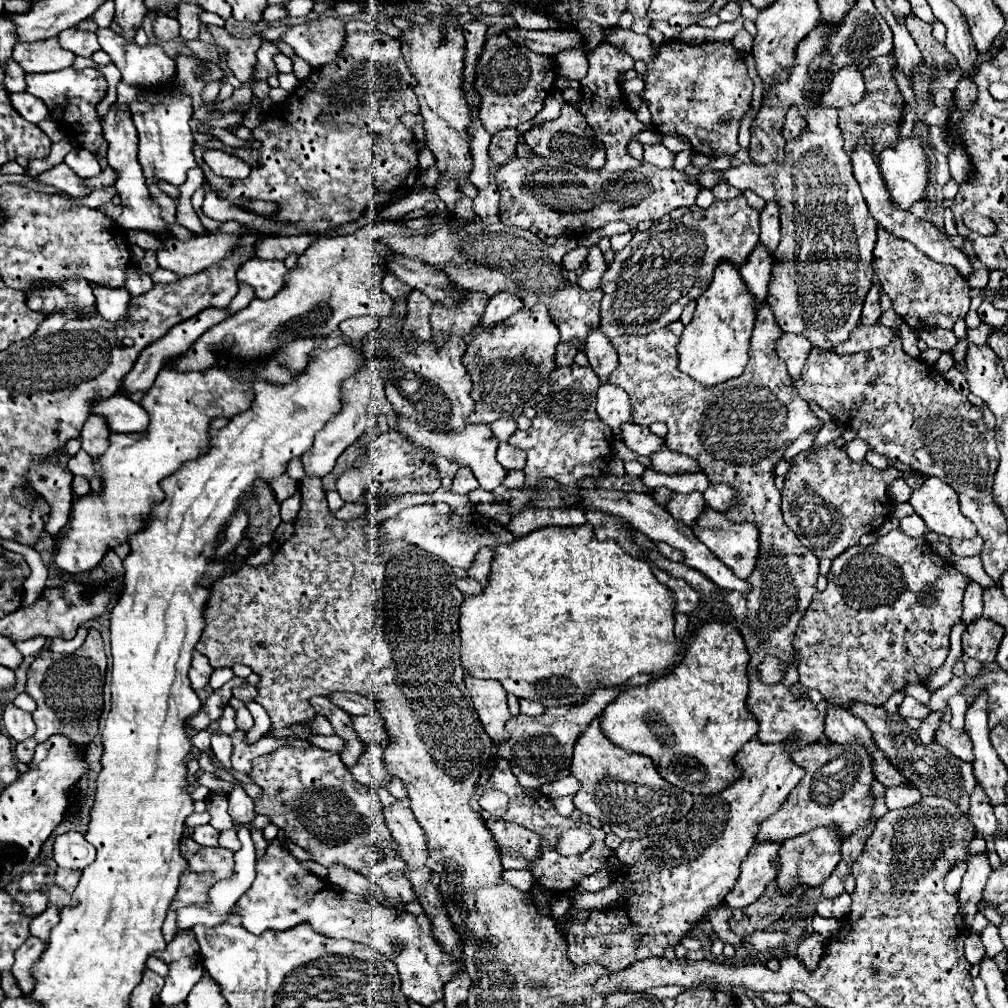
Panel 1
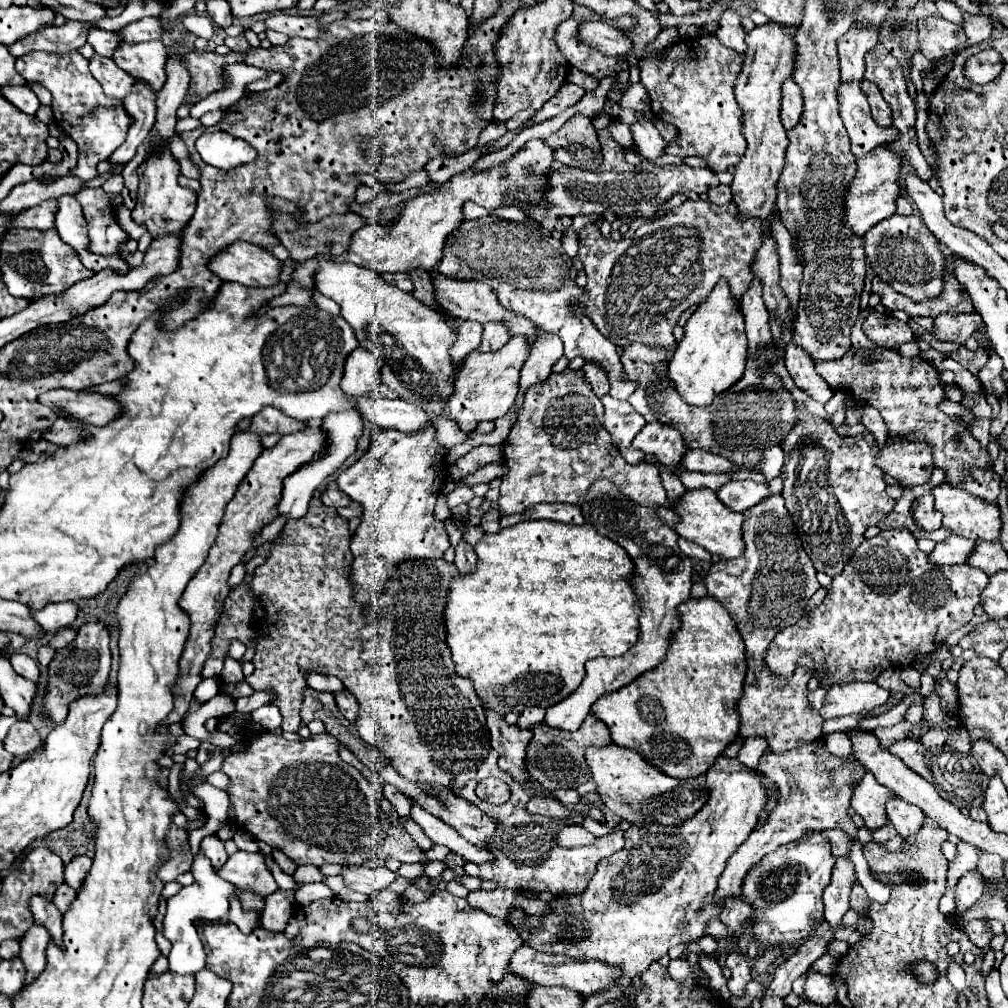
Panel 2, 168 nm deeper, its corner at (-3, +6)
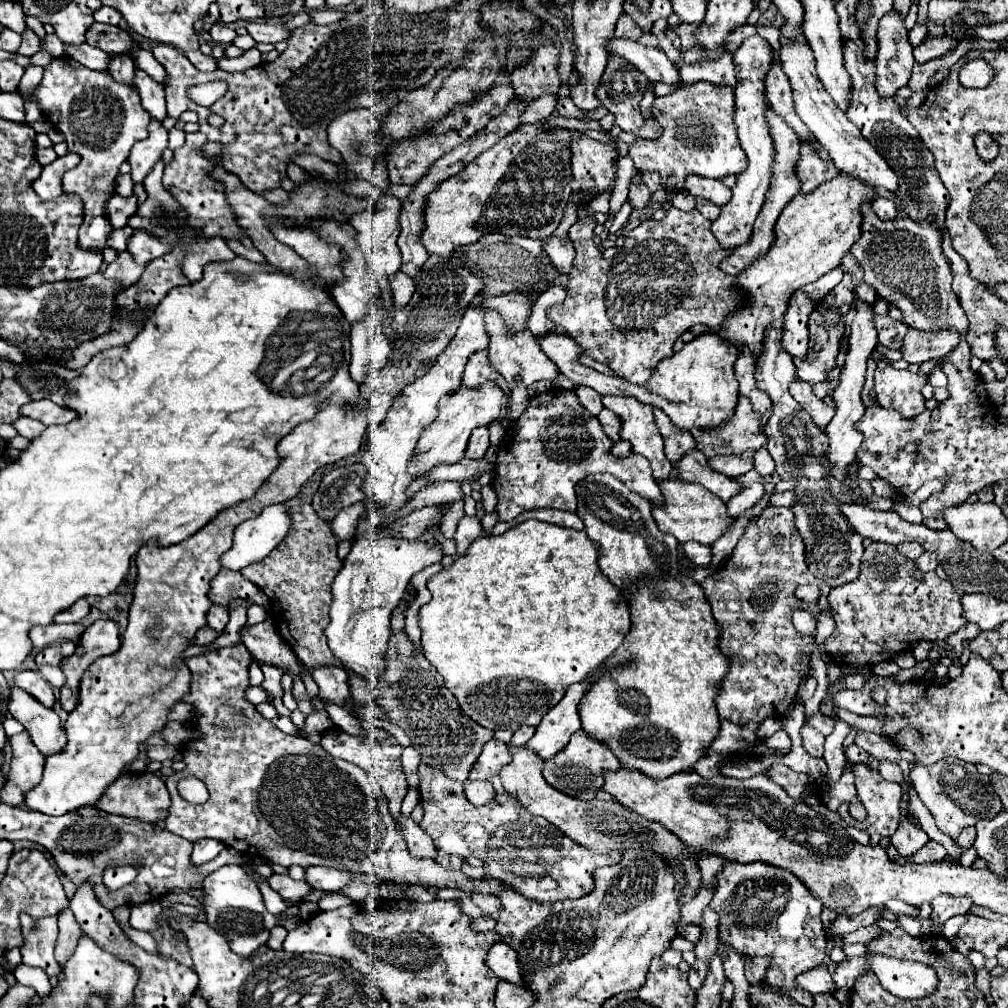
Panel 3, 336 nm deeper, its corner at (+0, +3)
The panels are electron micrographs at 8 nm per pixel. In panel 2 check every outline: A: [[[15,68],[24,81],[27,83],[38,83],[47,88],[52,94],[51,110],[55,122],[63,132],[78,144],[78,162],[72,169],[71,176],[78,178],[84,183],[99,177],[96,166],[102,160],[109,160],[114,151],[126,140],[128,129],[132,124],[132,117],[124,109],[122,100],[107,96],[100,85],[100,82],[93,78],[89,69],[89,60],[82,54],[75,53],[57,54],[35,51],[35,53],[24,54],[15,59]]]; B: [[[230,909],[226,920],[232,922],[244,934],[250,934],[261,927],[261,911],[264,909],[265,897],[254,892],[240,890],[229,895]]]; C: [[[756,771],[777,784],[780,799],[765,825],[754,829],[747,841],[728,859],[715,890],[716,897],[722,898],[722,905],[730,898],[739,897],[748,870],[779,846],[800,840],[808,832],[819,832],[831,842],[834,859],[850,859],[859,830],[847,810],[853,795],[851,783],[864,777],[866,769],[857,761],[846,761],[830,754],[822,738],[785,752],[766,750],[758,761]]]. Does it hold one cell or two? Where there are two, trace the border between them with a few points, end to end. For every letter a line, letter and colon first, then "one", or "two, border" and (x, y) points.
A: one
B: two, border (238, 892), (237, 895), (240, 902), (247, 910), (260, 911)
C: two, border (817, 831), (822, 828), (840, 828), (849, 836), (855, 837)

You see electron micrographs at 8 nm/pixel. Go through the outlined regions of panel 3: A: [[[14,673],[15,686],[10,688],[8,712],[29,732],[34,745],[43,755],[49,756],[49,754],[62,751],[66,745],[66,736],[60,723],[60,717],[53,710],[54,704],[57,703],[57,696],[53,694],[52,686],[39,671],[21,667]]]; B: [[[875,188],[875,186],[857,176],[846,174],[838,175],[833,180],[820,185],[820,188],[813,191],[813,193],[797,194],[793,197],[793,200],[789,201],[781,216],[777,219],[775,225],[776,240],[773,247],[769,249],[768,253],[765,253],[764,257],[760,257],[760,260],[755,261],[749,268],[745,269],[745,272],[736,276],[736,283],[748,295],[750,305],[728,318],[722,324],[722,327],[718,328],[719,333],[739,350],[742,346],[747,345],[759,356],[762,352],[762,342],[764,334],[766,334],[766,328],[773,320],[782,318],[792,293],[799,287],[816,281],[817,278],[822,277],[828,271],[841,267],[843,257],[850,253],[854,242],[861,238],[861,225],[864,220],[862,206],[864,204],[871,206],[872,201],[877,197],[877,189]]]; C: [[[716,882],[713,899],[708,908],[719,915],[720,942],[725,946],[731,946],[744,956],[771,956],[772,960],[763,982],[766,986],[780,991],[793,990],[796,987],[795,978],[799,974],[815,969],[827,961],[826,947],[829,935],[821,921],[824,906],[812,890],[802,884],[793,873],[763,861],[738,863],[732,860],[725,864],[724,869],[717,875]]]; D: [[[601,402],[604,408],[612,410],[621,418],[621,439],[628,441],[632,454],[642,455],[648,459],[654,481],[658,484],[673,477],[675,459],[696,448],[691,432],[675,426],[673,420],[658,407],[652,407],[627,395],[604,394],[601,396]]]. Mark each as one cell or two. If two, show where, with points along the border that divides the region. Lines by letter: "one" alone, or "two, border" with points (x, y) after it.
A: two, border (15, 686), (22, 688), (35, 696), (43, 704), (52, 708)
B: one
C: one
D: two, border (652, 407), (651, 412), (654, 424), (663, 441), (664, 455), (672, 463)

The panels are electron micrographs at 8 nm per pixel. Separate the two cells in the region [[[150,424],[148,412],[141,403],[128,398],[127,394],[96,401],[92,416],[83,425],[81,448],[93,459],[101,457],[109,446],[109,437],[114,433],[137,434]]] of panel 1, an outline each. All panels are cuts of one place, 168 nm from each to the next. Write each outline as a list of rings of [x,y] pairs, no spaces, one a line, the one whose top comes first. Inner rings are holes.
[[[115,393],[114,396],[96,401],[93,413],[105,416],[114,433],[137,434],[144,432],[150,424],[145,408],[128,398],[127,394]]]
[[[92,413],[81,430],[81,448],[93,459],[96,456],[101,457],[107,451],[111,434],[114,432],[107,423],[105,416]]]

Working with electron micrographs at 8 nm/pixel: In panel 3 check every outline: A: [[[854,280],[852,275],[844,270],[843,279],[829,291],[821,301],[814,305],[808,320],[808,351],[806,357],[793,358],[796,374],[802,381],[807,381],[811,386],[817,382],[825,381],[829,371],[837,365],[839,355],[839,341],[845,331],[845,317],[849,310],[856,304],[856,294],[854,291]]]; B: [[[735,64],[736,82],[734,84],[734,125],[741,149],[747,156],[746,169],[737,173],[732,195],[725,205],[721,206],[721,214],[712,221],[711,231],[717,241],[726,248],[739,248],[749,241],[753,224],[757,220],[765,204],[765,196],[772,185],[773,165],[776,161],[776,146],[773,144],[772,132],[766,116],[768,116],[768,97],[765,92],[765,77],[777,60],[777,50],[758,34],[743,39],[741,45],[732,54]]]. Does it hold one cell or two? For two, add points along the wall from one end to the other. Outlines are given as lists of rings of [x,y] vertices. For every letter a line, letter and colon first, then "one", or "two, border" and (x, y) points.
A: one
B: one

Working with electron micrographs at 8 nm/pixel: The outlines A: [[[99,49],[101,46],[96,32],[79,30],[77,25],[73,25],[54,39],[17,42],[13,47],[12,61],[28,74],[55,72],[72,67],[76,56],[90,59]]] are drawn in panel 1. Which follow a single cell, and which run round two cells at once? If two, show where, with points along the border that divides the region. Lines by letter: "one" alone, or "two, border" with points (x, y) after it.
A: two, border (54, 39), (63, 48), (76, 55)

